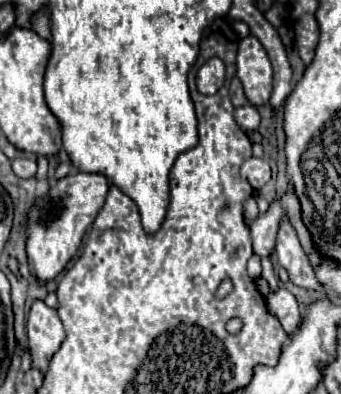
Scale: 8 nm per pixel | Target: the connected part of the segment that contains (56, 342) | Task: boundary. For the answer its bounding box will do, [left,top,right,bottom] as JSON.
[29,300,65,372]

